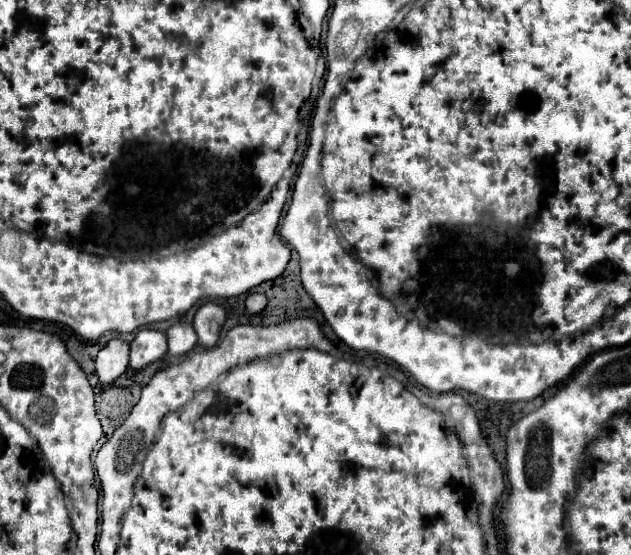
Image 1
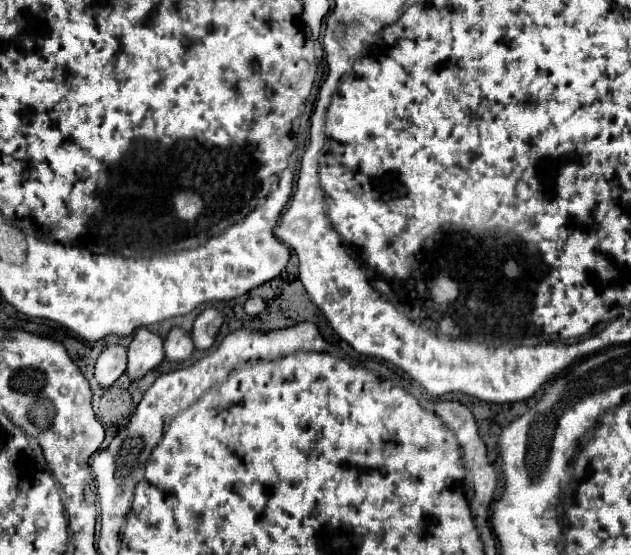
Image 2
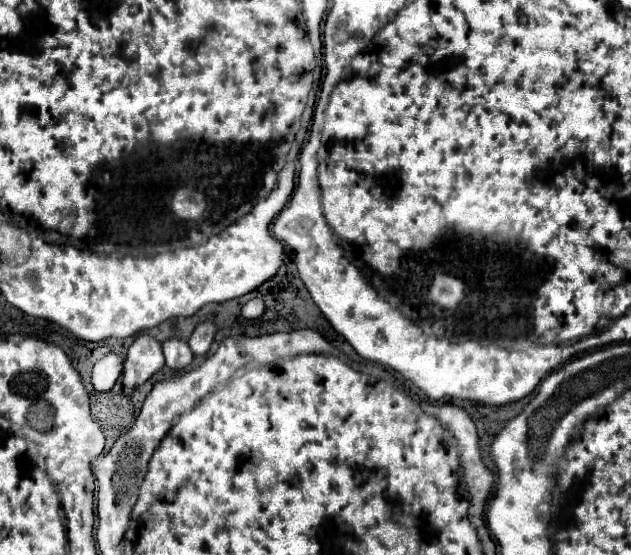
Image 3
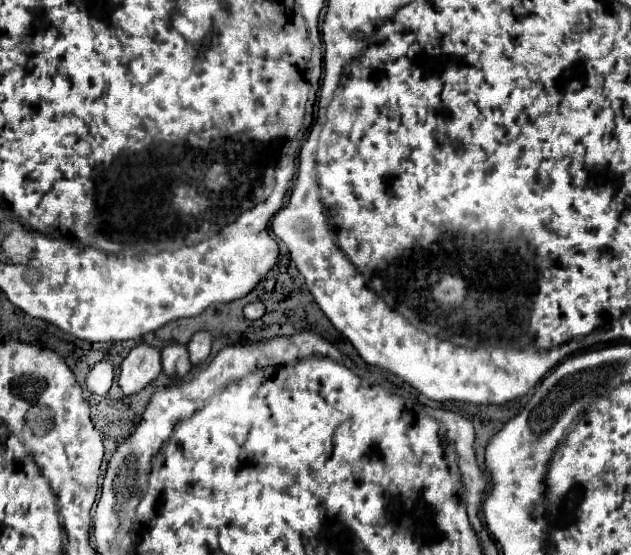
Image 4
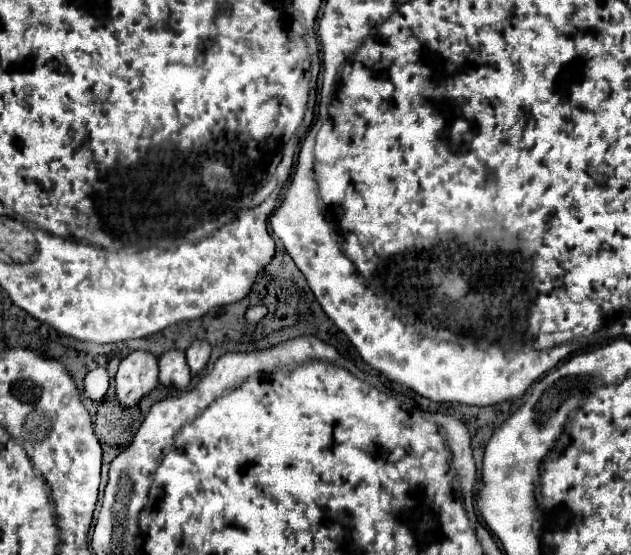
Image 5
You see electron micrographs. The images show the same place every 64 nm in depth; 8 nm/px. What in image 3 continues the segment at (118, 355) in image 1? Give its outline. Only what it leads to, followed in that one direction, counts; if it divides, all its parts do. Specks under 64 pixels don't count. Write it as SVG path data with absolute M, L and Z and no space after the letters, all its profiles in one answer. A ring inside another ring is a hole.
M110 352L102 360L98 360L92 368L92 380L90 380L94 390L98 390L98 392L112 390L114 382L118 380L118 376L122 372L122 362L124 360L114 352Z

